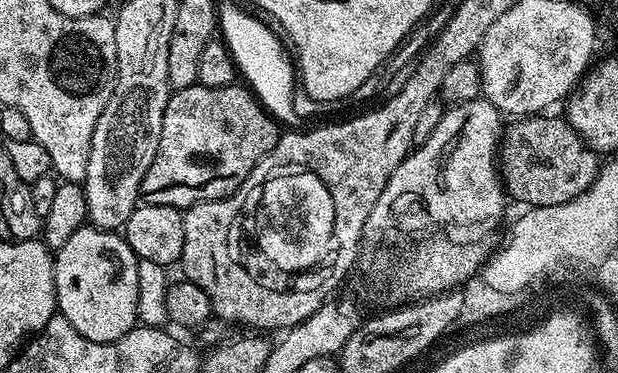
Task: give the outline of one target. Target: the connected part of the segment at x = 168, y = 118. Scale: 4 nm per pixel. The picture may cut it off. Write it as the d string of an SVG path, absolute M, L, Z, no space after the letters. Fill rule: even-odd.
M197 83L174 92L164 110L156 158L144 174L141 199L183 210L206 200L221 200L236 191L250 171L273 153L279 135L278 121L241 83L219 88Z

